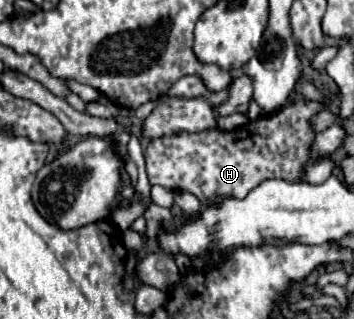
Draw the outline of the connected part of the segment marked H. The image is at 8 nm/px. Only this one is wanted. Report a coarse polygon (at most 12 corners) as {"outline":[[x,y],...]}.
{"outline":[[319,103],[145,151],[151,185],[201,203],[301,181]]}

